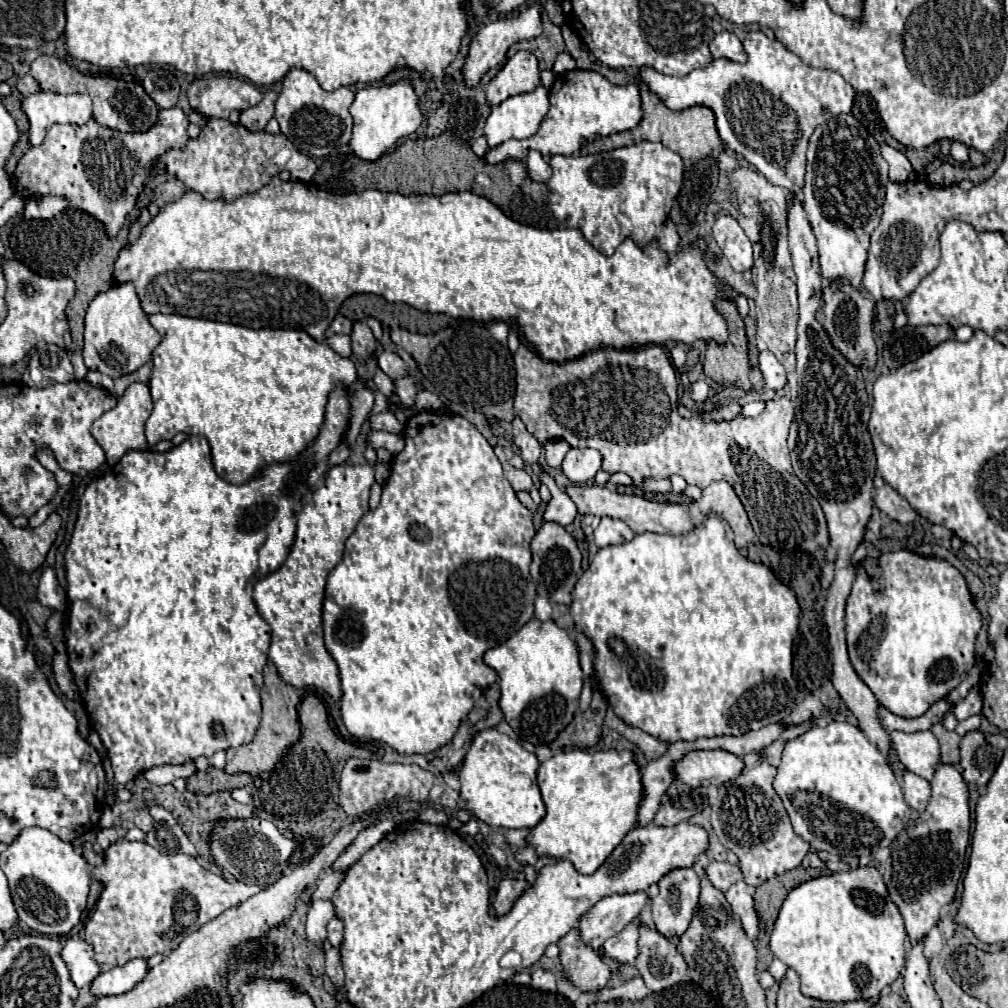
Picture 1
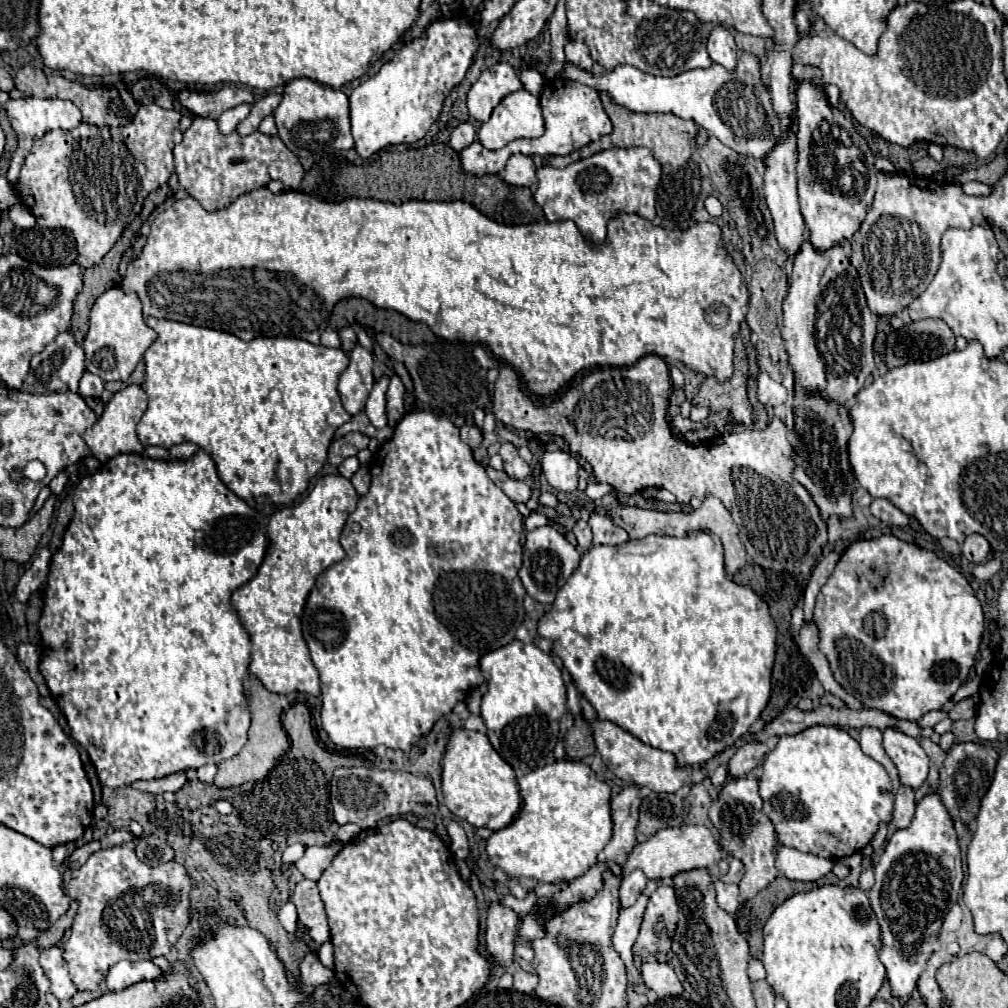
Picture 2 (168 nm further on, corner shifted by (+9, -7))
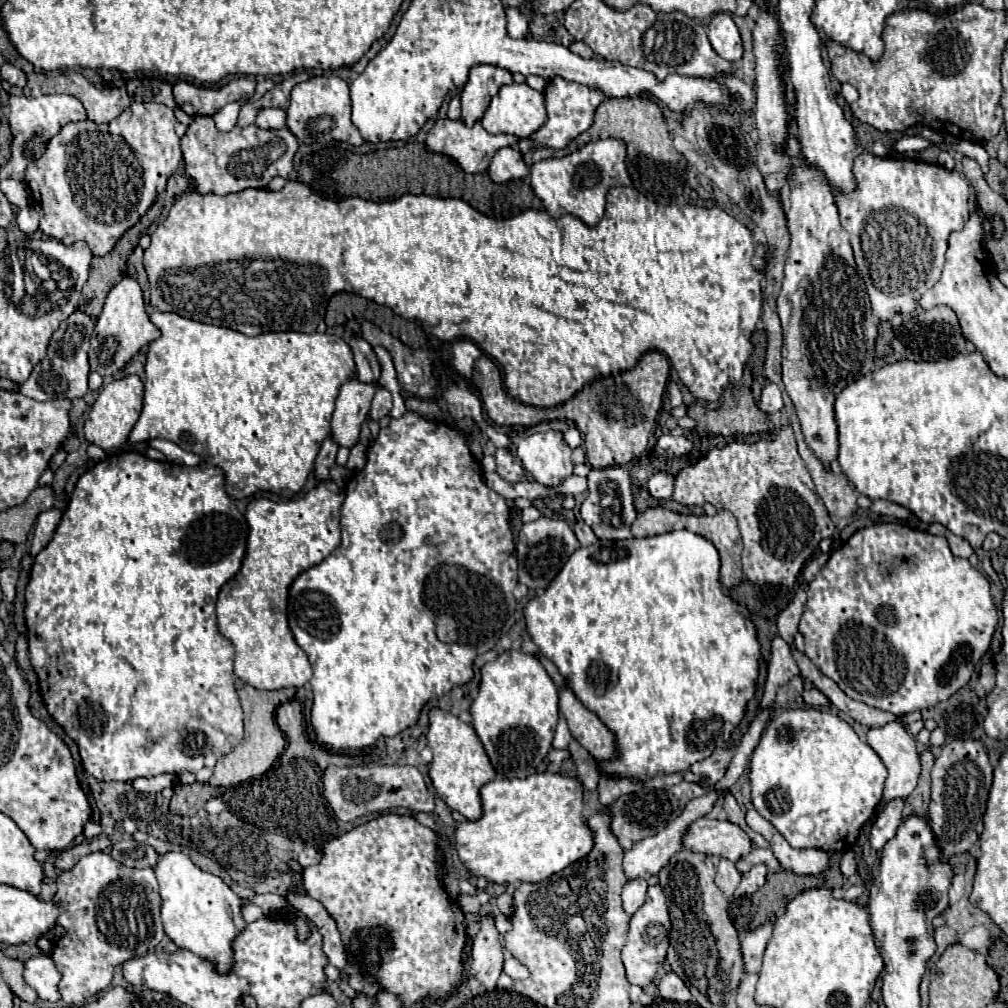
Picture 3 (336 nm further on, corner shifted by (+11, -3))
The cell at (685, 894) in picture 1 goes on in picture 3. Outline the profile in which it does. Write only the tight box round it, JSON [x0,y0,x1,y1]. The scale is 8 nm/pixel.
[623,885,671,987]

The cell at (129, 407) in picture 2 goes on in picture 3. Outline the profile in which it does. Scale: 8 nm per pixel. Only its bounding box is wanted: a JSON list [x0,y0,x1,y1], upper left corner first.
[83,375,143,451]

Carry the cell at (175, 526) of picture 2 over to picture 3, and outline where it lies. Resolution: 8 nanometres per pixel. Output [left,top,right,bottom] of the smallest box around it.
[25,451,247,781]

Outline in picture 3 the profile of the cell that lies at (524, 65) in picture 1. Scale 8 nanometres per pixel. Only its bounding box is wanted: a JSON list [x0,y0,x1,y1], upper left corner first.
[461,65,513,127]

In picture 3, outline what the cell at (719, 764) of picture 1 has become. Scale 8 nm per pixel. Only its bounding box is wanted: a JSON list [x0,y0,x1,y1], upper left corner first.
[559,687,615,761]

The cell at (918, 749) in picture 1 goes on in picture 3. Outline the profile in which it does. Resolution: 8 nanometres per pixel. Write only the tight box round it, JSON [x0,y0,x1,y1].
[867,721,921,803]

